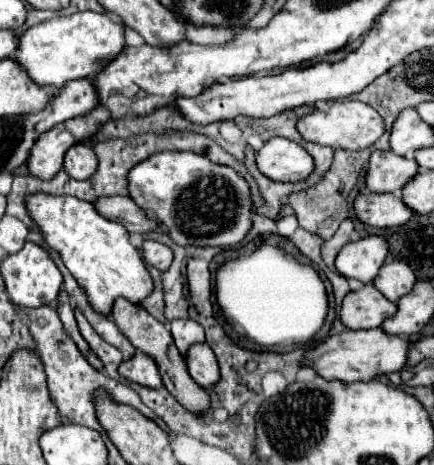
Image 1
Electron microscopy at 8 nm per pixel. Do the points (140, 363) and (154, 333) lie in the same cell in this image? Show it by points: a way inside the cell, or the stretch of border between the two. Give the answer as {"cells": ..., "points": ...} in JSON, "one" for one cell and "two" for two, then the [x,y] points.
{"cells":"two","points":[[138,351],[148,354],[149,356],[151,356],[151,358],[153,358],[153,360],[155,360],[163,379],[163,387]]}

